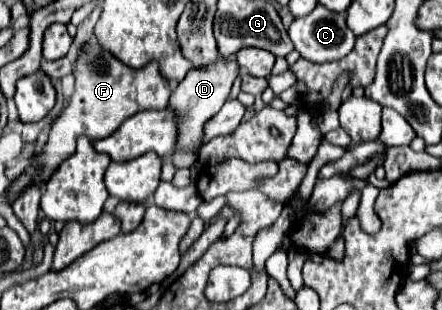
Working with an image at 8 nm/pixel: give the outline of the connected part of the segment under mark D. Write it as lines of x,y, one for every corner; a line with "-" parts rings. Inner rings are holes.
219,59
213,67
191,69
185,75
185,79
177,85
177,89
173,91
171,101
169,101
169,109
173,109
173,113
177,113
177,121
181,121
181,125
177,127
177,129
181,129
181,137
177,137
175,151
199,153
199,147
203,145
201,137
203,137
205,121
209,121
229,99
229,91
231,91
231,85
233,85
237,73
239,73
239,65
235,61

